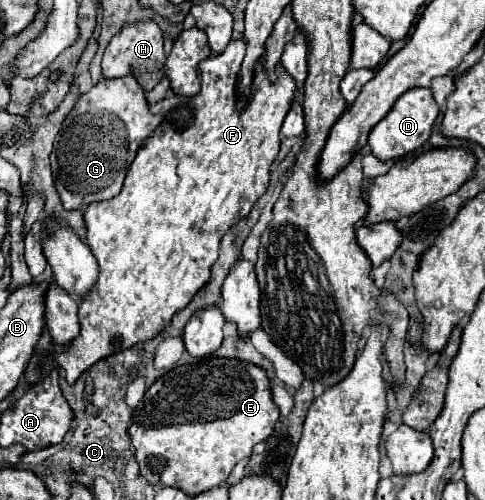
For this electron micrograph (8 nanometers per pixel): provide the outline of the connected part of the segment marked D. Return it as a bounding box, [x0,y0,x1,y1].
[368,87,440,161]

